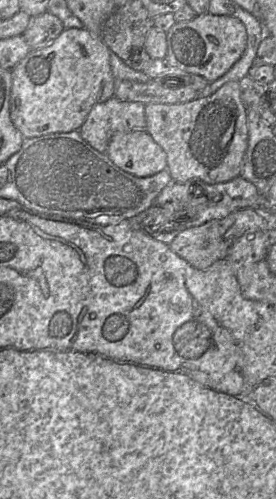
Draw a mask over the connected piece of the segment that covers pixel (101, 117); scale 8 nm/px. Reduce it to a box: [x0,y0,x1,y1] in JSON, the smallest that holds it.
[79,97,145,153]

